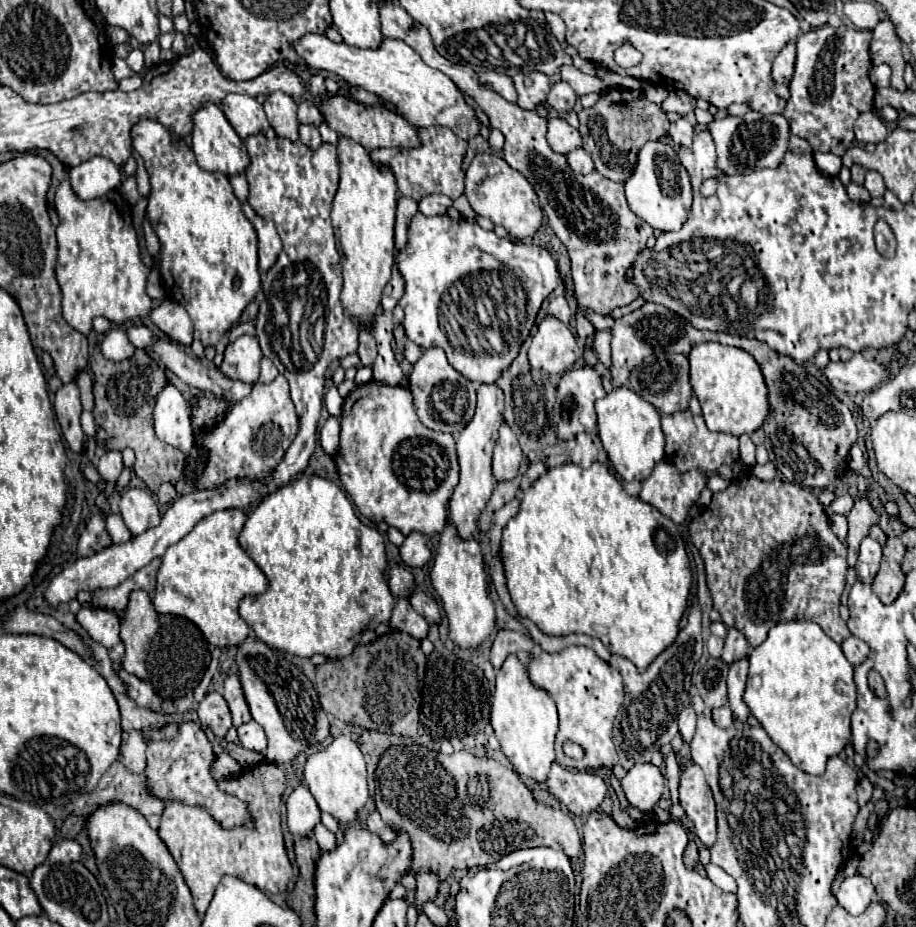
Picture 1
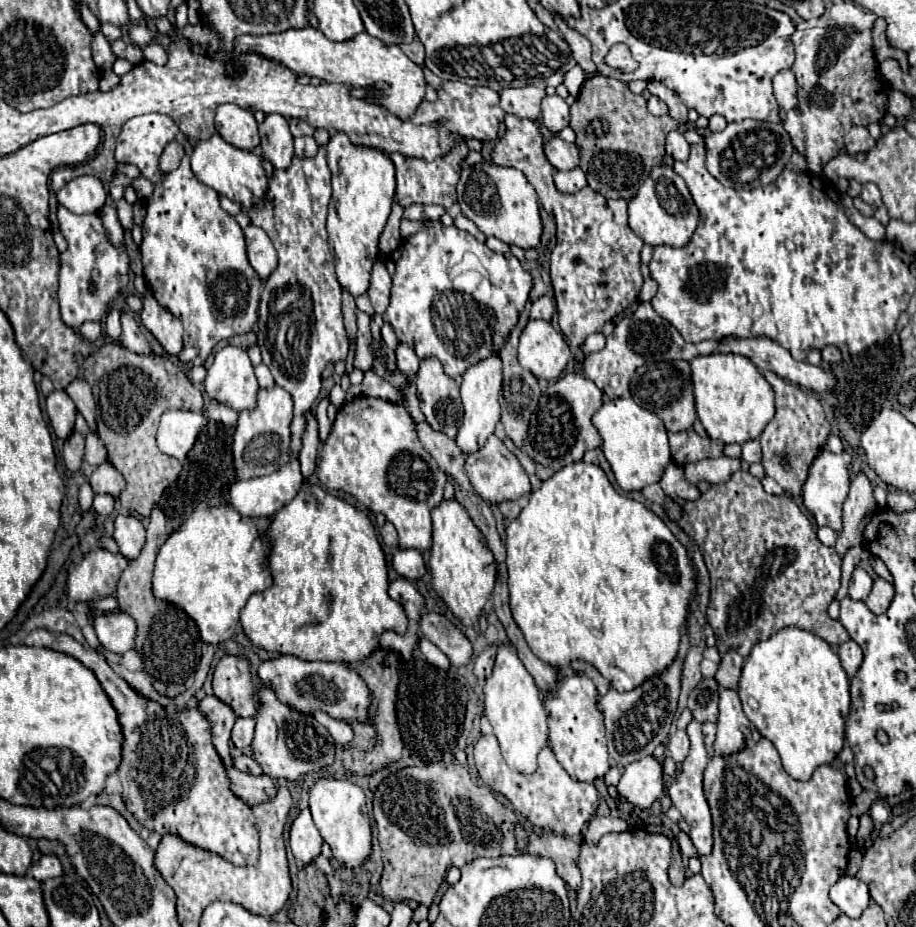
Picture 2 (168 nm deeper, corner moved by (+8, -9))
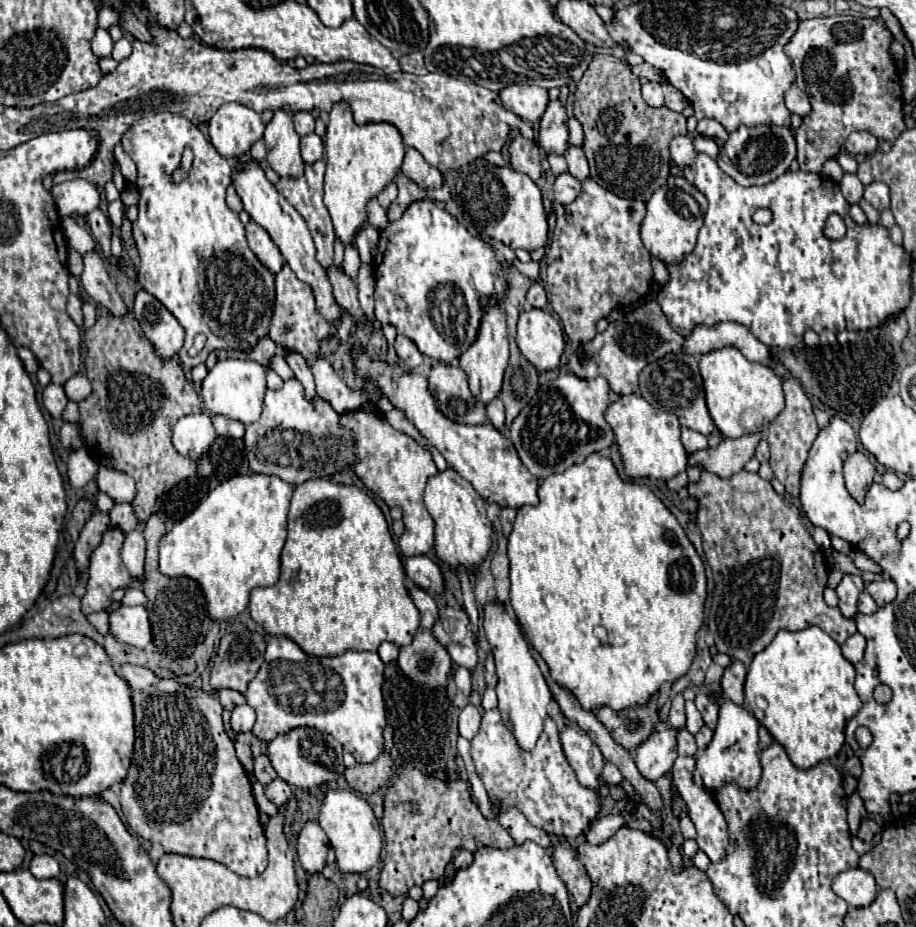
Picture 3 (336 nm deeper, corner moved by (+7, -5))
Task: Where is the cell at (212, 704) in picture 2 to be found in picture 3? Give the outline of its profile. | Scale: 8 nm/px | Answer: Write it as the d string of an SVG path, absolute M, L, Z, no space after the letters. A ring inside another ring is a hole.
M220 689L216 697L222 703L222 707L228 709L228 711L232 711L236 705L246 703L246 697L240 691L234 691L234 689Z

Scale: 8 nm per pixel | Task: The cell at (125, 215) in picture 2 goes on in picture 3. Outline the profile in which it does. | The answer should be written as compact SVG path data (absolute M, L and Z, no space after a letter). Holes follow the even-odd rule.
M110 201L110 203L108 203L108 221L110 221L114 227L120 227L120 225L122 225L122 217L124 217L122 201Z

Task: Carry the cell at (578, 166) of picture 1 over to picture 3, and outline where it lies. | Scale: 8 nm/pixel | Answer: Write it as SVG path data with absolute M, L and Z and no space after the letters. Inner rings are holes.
M562 173L556 177L556 183L554 183L554 193L556 193L556 201L562 203L562 205L568 205L572 203L578 193L580 193L580 181L574 179L570 173Z

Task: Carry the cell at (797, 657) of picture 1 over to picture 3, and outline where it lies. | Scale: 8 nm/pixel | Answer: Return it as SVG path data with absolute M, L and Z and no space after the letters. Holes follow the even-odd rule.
M806 627L804 631L778 631L774 641L758 655L754 655L744 684L744 704L772 737L786 749L796 767L808 769L818 761L832 759L845 744L846 723L860 711L862 701L854 689L856 669L842 655L840 645L820 627Z

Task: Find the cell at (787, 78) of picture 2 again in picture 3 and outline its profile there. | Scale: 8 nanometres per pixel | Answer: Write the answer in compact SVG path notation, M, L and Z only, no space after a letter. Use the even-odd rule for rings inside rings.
M792 83L790 91L786 93L786 107L800 117L806 117L810 113L810 99L802 89L796 87L796 83Z

